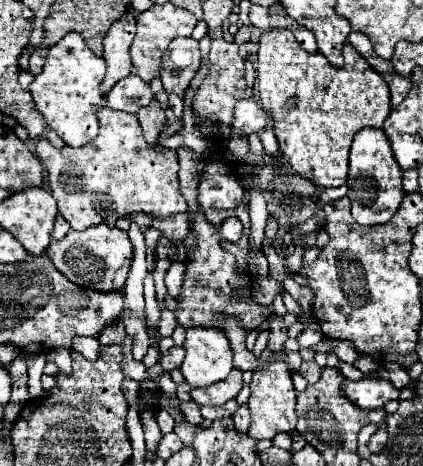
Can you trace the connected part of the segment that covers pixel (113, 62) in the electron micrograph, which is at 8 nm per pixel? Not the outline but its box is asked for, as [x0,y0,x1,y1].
[101,19,135,95]

